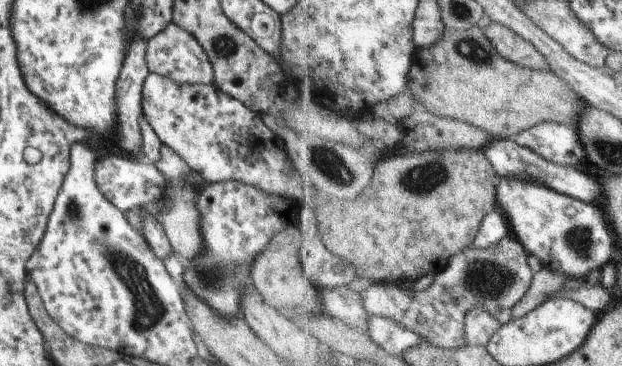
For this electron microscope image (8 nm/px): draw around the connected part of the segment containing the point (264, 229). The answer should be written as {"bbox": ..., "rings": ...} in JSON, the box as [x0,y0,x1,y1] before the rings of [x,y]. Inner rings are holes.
{"bbox":[182,180,313,318],"rings":[[[235,180],[202,186],[198,190],[195,206],[199,212],[199,234],[203,246],[195,258],[183,264],[185,272],[182,280],[197,298],[201,298],[221,318],[239,315],[239,296],[250,277],[249,268],[255,256],[279,230],[289,224],[305,224],[309,229],[313,227],[312,213],[304,212],[293,200],[269,196],[255,186],[239,184]]]}

